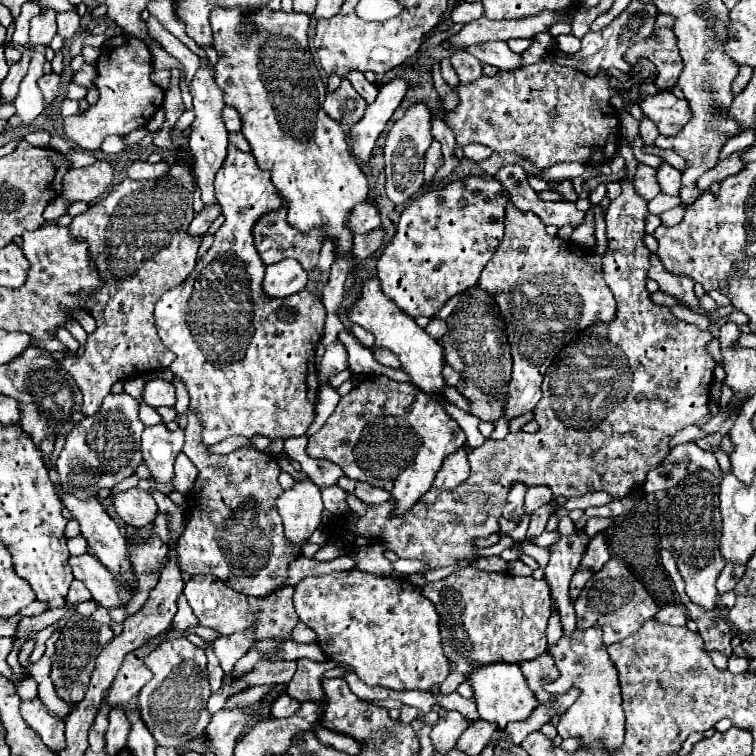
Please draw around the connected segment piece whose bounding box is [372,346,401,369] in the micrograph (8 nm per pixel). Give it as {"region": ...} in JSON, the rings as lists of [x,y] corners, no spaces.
{"region":[[[374,346],[372,348],[372,352],[375,358],[377,358],[377,361],[381,362],[381,364],[383,364],[384,366],[400,369],[401,365],[399,359],[390,350]]]}

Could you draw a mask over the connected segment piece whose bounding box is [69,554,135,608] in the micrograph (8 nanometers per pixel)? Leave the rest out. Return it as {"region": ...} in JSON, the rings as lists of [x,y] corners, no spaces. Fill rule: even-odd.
{"region":[[[91,554],[71,556],[69,566],[73,570],[73,576],[89,588],[93,600],[105,608],[127,606],[135,594],[133,586],[117,582],[115,574],[111,570],[105,570],[105,566],[101,566],[101,562],[97,562],[97,558]]]}

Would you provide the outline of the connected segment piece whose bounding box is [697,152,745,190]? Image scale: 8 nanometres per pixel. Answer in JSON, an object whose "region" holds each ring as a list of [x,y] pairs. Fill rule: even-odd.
{"region":[[[733,152],[731,156],[727,156],[723,162],[719,162],[715,168],[707,170],[699,180],[697,180],[697,190],[707,190],[713,182],[721,182],[731,174],[737,174],[741,170],[741,166],[745,166],[741,162],[741,158],[737,158],[737,154],[741,152]]]}

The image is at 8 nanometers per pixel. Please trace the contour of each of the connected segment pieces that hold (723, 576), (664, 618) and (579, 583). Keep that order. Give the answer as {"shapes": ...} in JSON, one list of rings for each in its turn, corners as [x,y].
{"shapes":[[[[725,566],[723,572],[719,574],[719,580],[717,580],[717,590],[719,592],[727,592],[731,590],[735,584],[737,584],[737,578],[741,578],[741,574],[745,572],[745,566]]],[[[665,606],[661,608],[657,614],[655,614],[655,620],[657,622],[663,622],[663,624],[673,624],[673,626],[683,626],[687,622],[687,616],[681,612],[681,608],[677,606]]],[[[579,568],[573,578],[571,578],[571,598],[577,598],[577,594],[581,592],[581,588],[585,586],[585,582],[591,578],[593,570],[591,568]]]]}

